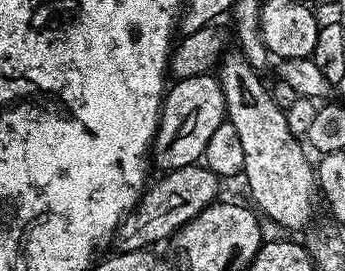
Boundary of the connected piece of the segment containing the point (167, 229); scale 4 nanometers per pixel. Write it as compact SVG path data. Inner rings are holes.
M195 164L165 171L158 183L151 185L143 193L138 205L126 215L118 225L112 243L117 253L132 252L157 247L157 242L173 239L184 224L188 224L204 208L208 208L219 197L220 178L205 164ZM154 186L154 187L153 187Z

